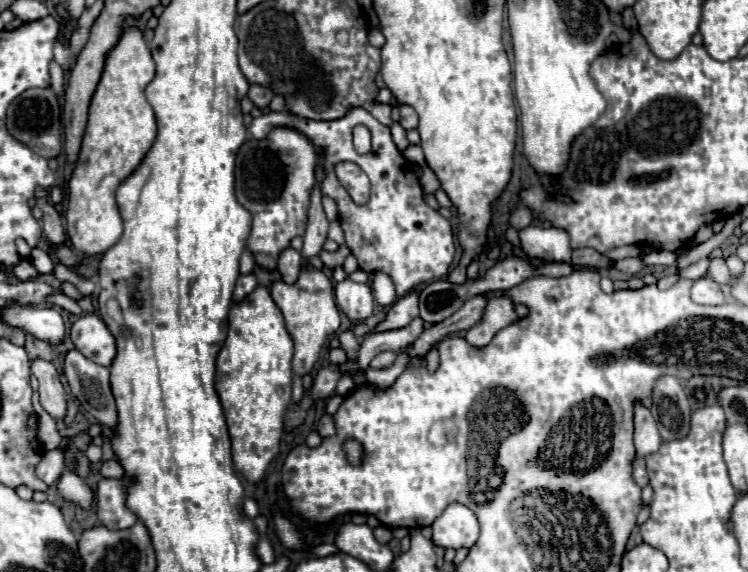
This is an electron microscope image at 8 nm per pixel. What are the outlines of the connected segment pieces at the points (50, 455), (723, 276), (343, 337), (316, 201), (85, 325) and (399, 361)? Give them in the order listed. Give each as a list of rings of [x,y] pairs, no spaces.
[[[62,449],[46,451],[46,453],[42,455],[40,465],[36,467],[38,477],[40,477],[46,485],[54,485],[54,483],[58,481],[58,477],[62,475],[62,471],[64,471],[64,451],[62,451]]]
[[[718,257],[718,259],[712,259],[712,261],[710,261],[708,275],[710,275],[716,283],[720,283],[720,285],[728,285],[728,283],[732,281],[730,271],[728,271],[728,267],[726,267],[726,261],[724,261],[722,257]]]
[[[344,331],[344,333],[340,333],[340,345],[342,345],[342,349],[346,351],[348,361],[354,363],[354,361],[358,359],[360,343],[358,343],[358,339],[352,335],[352,331]]]
[[[316,185],[312,191],[312,201],[310,201],[310,211],[308,211],[308,229],[304,233],[304,247],[300,251],[302,259],[318,255],[322,251],[324,241],[326,241],[328,221],[326,221],[320,199],[322,199],[322,193],[320,193],[320,187]]]
[[[82,315],[70,331],[74,347],[90,361],[108,367],[116,355],[116,341],[98,315]]]
[[[400,353],[392,367],[380,369],[380,371],[366,371],[366,379],[370,385],[384,391],[384,389],[392,387],[392,383],[398,379],[398,375],[406,369],[406,363],[408,363],[408,353]]]

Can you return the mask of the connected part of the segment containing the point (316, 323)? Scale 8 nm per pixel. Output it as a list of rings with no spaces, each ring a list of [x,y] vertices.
[[[302,267],[302,273],[294,285],[286,285],[284,281],[276,281],[270,289],[270,295],[278,309],[284,315],[286,329],[294,341],[294,361],[292,369],[298,377],[304,377],[314,369],[314,363],[320,357],[322,345],[338,331],[340,327],[340,311],[334,301],[334,289],[330,279],[314,269],[314,267]]]

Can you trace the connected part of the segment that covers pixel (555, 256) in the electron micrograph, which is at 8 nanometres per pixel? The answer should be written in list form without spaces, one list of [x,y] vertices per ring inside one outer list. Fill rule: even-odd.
[[[530,225],[520,231],[522,251],[528,257],[536,257],[548,263],[568,263],[570,261],[570,239],[564,229]]]

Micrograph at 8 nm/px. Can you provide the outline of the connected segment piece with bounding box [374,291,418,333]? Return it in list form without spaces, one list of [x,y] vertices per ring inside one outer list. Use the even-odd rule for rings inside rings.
[[[414,291],[414,293],[404,295],[402,299],[398,299],[390,307],[390,311],[384,317],[384,321],[374,327],[374,333],[392,331],[392,329],[398,329],[398,327],[406,327],[416,317],[418,317],[418,293]]]

